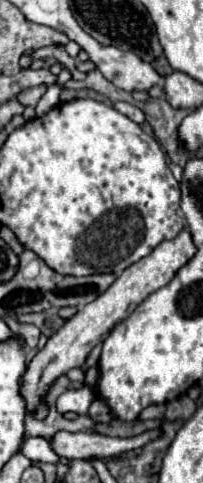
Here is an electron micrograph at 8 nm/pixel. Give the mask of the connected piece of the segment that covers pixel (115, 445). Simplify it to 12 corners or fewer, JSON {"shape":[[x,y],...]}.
{"shape":[[161,429],[133,438],[59,432],[51,446],[67,460],[115,458],[143,448]]}

